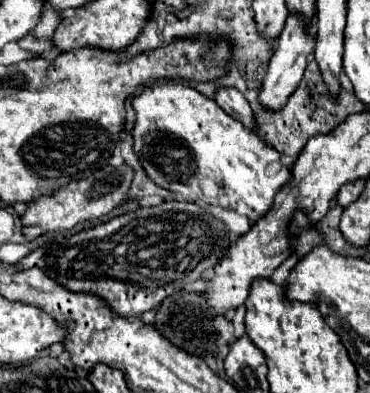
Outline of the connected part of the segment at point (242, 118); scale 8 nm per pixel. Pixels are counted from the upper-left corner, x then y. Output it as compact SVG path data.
M154 83L152 87L144 89L132 101L136 109L136 125L132 129L134 151L138 157L142 157L142 167L150 179L154 179L160 187L182 195L186 201L208 201L210 205L220 205L222 209L234 209L236 213L246 215L250 223L256 223L272 209L274 195L292 183L292 173L286 165L282 165L280 153L268 147L268 143L264 143L264 139L254 133L258 131L256 119L240 91L220 89L214 101L196 89L178 83Z

